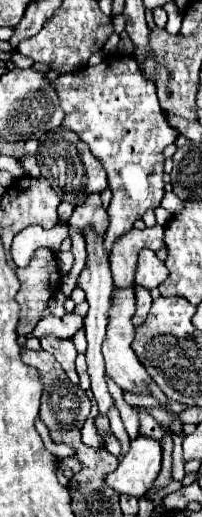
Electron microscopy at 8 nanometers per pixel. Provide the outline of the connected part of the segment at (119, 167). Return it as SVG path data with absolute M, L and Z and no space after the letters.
M109 55L93 67L83 67L75 73L59 75L53 81L59 97L59 107L65 113L63 127L75 131L85 141L91 153L103 165L109 187L113 191L109 213L109 229L103 237L107 257L115 239L123 237L147 209L161 205L163 191L163 149L171 145L179 133L165 121L165 111L159 107L153 81L147 81L137 61L131 55Z

